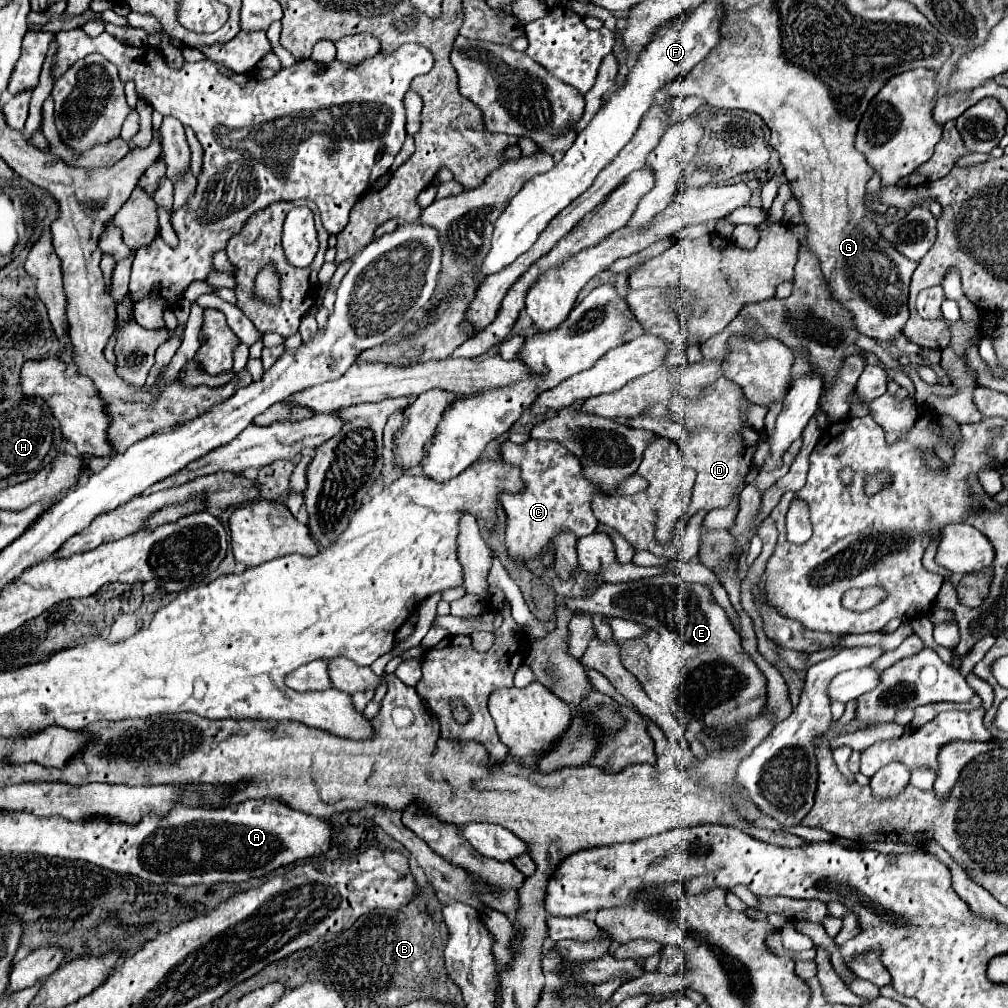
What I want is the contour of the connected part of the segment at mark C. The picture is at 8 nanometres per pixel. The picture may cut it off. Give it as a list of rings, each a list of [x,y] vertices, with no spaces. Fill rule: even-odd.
[[[529,439],[523,445],[505,441],[501,447],[501,457],[507,463],[519,465],[525,481],[525,489],[521,493],[501,497],[507,515],[507,555],[515,563],[527,563],[535,559],[561,531],[571,531],[577,537],[591,535],[595,531],[599,521],[591,511],[591,501],[595,495],[603,493],[597,485],[583,477],[583,467],[571,451],[551,439]]]

